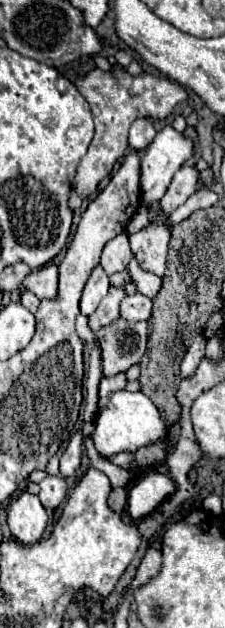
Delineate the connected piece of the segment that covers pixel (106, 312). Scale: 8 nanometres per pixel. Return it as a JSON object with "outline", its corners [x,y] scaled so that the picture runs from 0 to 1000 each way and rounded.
{"outline":[[[489,455],[471,475],[444,481],[436,494],[391,506],[400,522],[427,529],[453,519],[480,519],[489,513],[533,506],[533,481],[560,475],[560,462],[551,459],[507,459]]]}

